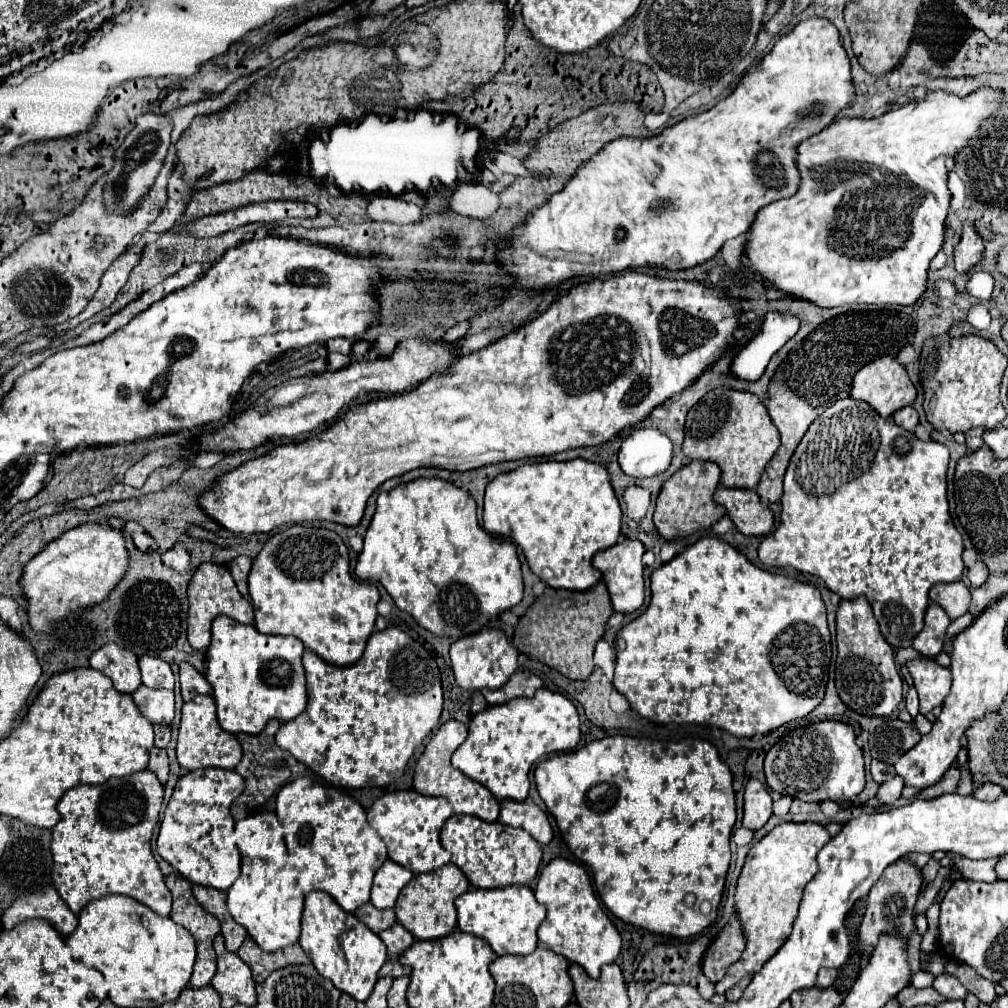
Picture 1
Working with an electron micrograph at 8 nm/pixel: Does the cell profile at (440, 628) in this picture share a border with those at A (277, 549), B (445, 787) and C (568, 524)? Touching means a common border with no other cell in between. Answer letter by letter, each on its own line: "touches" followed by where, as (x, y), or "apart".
A: touches (366, 580)
B: apart
C: touches (499, 536)

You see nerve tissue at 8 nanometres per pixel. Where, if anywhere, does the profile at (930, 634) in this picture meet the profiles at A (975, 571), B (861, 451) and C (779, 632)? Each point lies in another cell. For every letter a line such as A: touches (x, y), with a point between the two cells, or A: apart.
A: apart
B: touches (923, 624)
C: apart

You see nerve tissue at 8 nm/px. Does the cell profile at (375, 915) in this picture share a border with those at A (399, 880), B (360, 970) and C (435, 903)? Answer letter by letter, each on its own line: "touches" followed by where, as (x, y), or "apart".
A: touches (377, 907)
B: touches (364, 923)
C: touches (395, 913)

